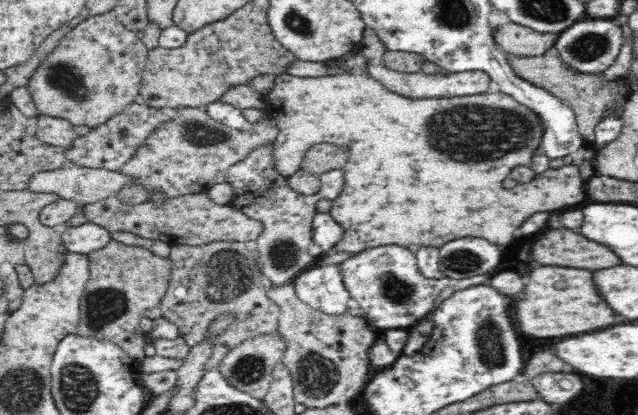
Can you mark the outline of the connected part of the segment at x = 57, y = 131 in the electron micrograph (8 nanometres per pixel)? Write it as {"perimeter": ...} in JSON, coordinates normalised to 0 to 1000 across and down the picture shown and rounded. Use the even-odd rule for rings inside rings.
{"perimeter":[[[63,275],[58,287],[58,335],[71,349],[94,354],[103,364],[119,352],[122,340],[116,306],[103,287]]]}

